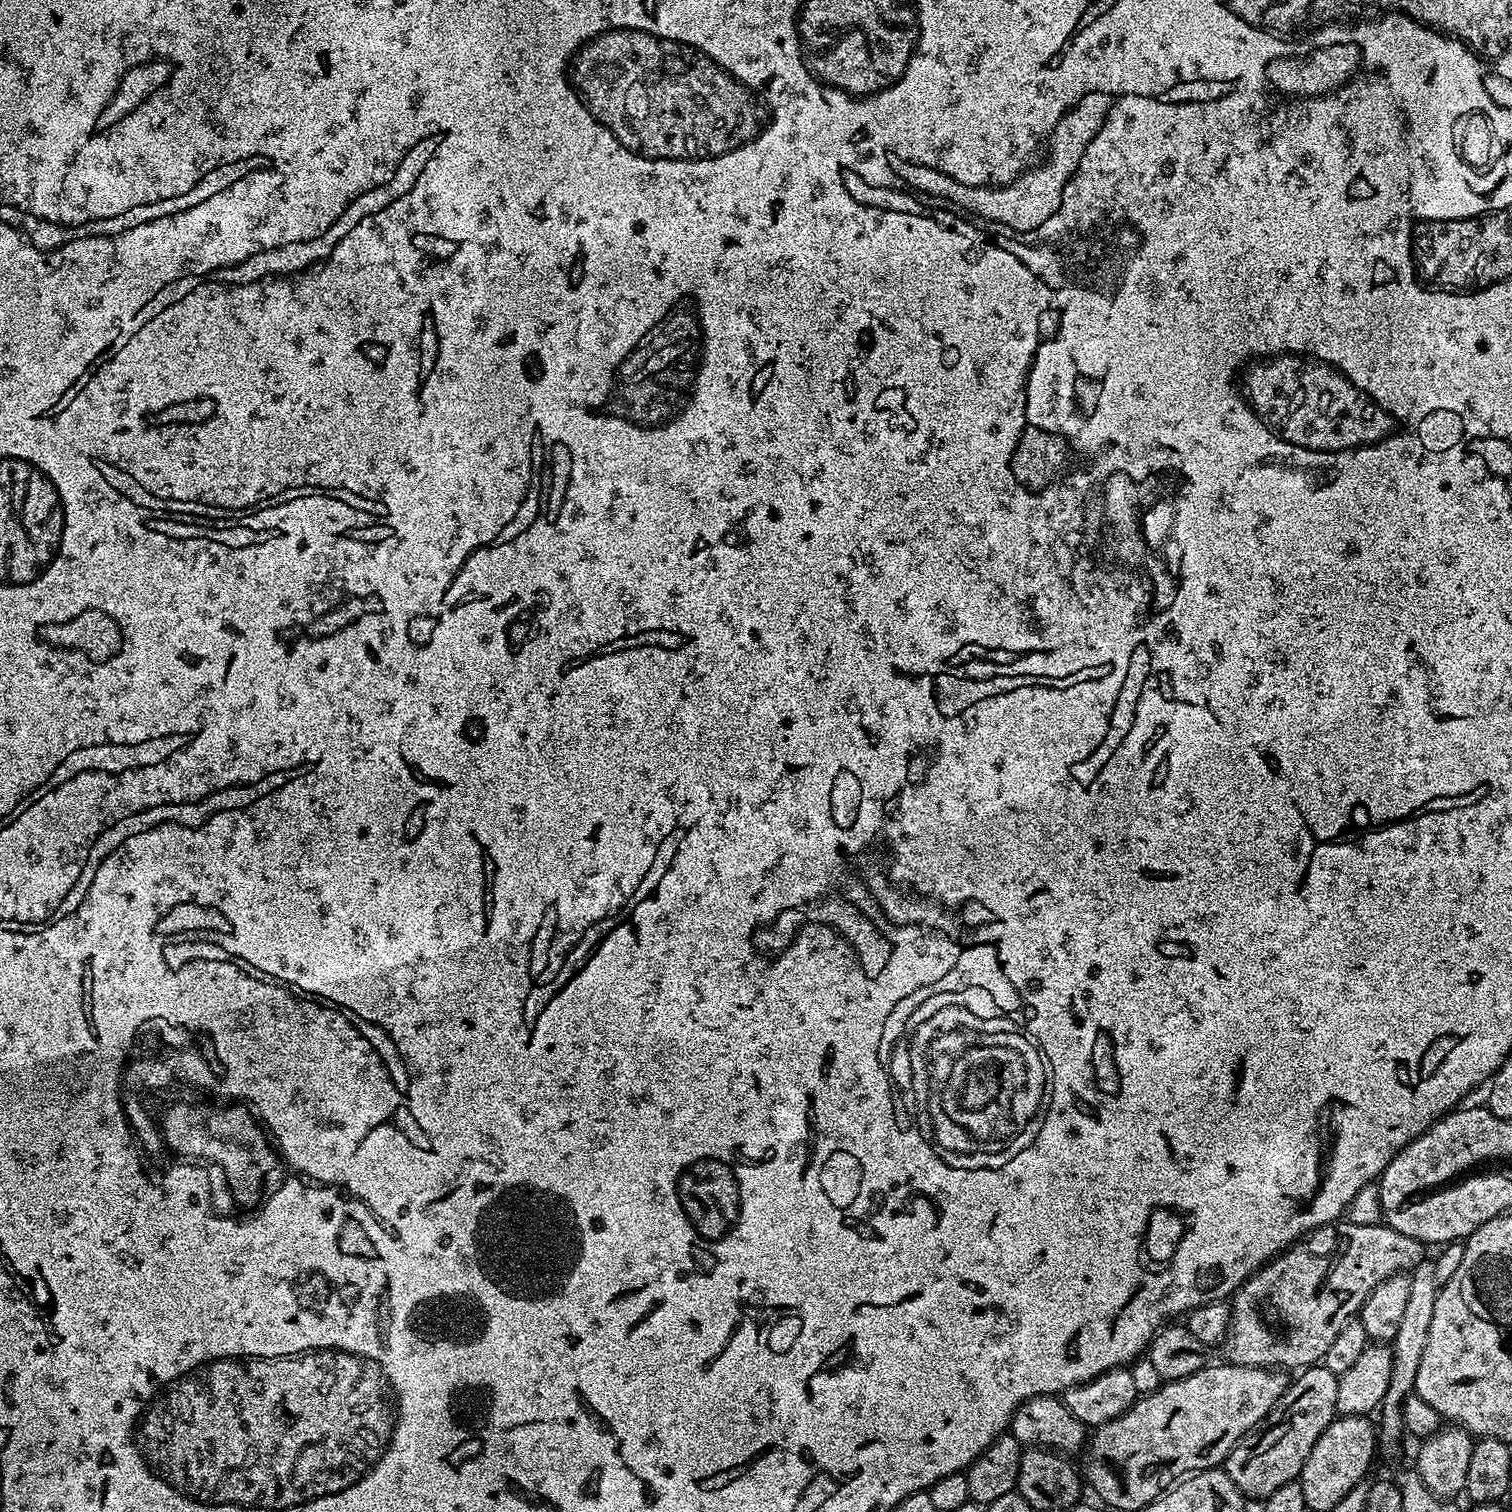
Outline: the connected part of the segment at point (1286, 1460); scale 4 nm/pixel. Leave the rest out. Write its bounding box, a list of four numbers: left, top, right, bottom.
[1222,1366,1338,1501]

